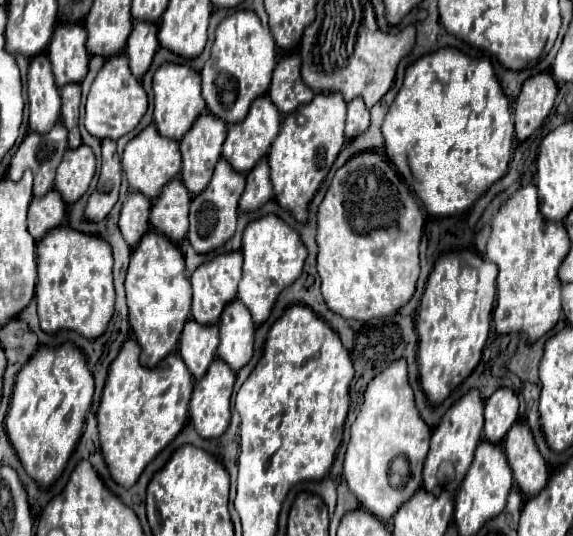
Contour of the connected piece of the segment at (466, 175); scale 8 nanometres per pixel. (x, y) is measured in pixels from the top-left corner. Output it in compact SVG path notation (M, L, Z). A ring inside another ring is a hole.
M443 48L411 64L405 72L401 92L395 96L383 126L385 154L395 170L409 182L429 216L453 216L467 212L499 178L507 174L513 150L513 122L509 100L503 94L493 66L487 58L471 60L455 48Z

